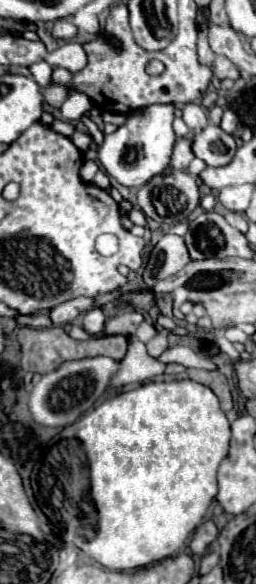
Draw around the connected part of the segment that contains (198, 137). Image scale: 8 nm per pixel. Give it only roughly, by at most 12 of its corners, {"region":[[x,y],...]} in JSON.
{"region":[[209,124],[193,136],[193,152],[207,166],[227,166],[237,142]]}

